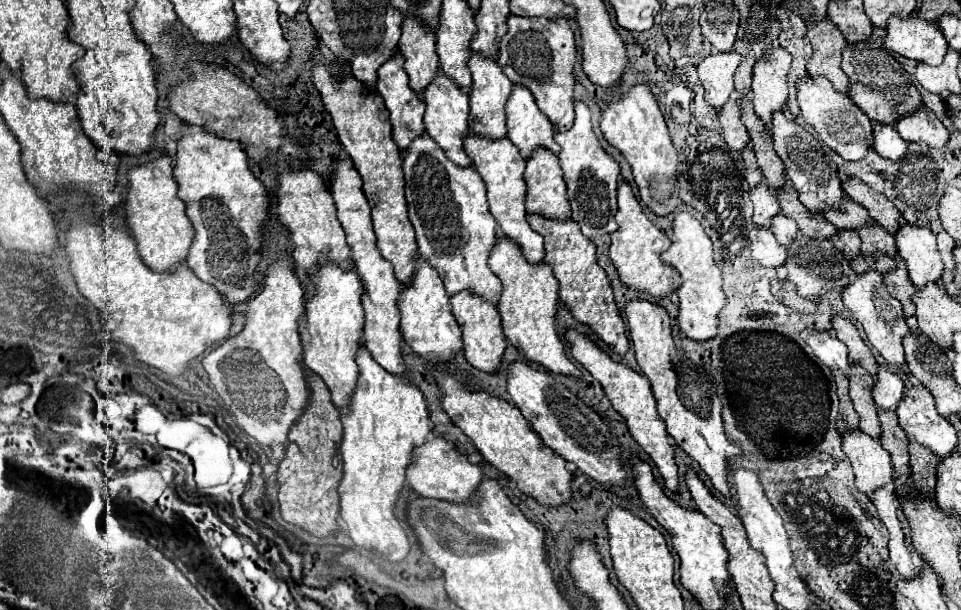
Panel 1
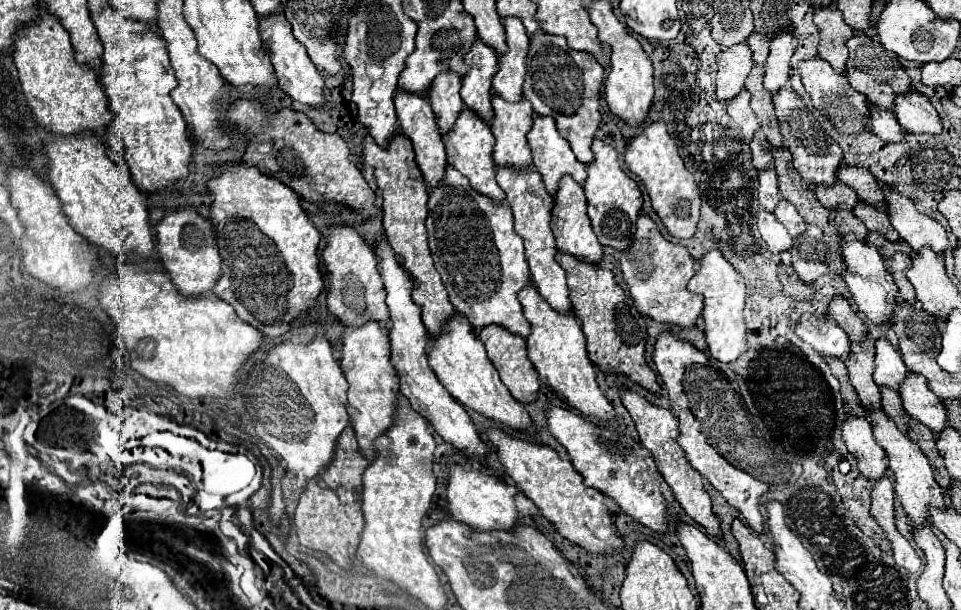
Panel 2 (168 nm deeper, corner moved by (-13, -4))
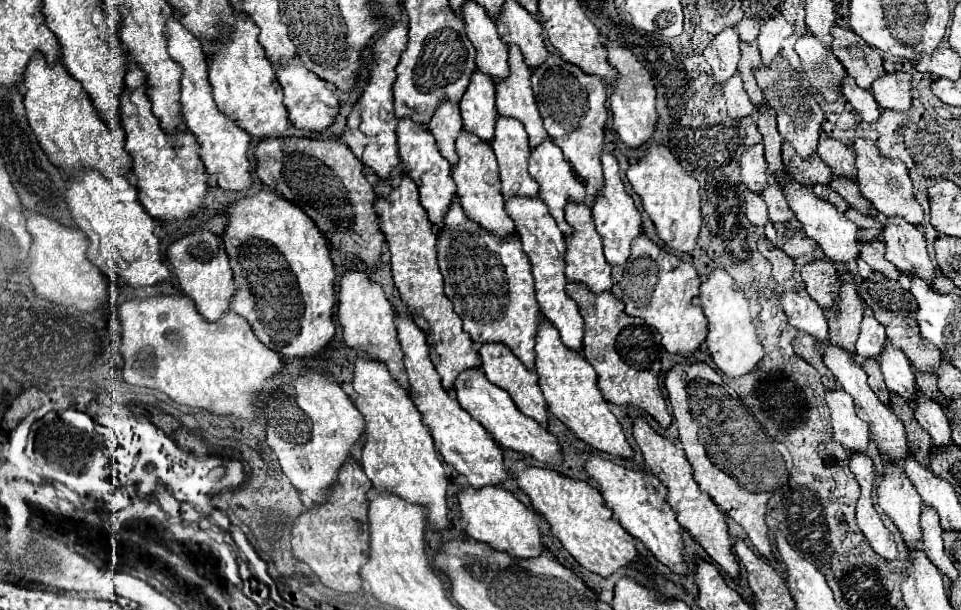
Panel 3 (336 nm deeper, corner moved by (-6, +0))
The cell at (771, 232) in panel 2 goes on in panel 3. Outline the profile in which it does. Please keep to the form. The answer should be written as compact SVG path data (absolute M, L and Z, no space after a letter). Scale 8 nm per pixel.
M746 190L744 192L744 200L746 200L746 218L756 226L756 228L764 228L766 224L768 224L768 208L766 208L766 202L758 196L758 194L754 194L754 192L750 192L750 190Z

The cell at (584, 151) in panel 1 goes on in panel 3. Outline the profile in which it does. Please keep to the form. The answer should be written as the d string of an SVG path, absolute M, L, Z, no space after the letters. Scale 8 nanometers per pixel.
M602 152L600 160L602 160L602 168L604 168L604 188L598 192L596 200L592 202L592 220L594 220L596 232L600 234L600 238L604 242L606 260L610 264L624 266L626 258L630 256L632 240L642 232L642 220L640 220L640 212L638 212L632 196L628 196L626 186L620 178L616 158L610 152Z

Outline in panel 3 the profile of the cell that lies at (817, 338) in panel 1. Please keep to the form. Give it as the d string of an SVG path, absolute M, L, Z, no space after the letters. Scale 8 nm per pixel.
M782 294L782 310L788 316L788 324L814 336L820 342L828 340L828 320L824 310L808 294Z

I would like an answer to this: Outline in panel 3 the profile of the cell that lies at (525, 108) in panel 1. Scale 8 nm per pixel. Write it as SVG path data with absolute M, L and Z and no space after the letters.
M544 138L536 148L530 150L528 172L540 184L538 196L548 204L548 210L550 210L552 218L556 220L558 228L564 234L570 234L570 226L564 220L564 204L566 204L568 198L572 198L572 200L584 200L584 196L586 196L586 184L574 174L574 170L570 168L570 164L562 156L562 150L558 150L558 146L554 144L552 138Z

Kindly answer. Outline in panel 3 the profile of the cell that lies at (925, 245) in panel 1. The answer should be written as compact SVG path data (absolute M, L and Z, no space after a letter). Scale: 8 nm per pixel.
M856 140L854 150L856 150L856 170L858 170L856 178L862 196L866 196L876 206L876 210L886 218L902 216L906 222L920 226L924 222L924 210L912 194L912 180L906 172L906 166L898 160L886 160L884 156L880 156L876 144L868 140Z

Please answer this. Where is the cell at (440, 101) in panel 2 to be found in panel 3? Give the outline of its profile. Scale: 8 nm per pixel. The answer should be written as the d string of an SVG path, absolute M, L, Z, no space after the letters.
M440 100L432 118L430 118L428 130L434 134L440 154L450 164L454 164L454 160L456 160L454 140L456 140L458 132L462 130L462 116L460 116L458 104L454 104L450 100Z

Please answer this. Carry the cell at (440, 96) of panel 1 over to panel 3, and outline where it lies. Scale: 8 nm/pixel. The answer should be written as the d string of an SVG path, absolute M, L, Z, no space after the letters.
M462 130L456 138L456 154L458 162L452 168L452 178L458 188L458 198L462 200L464 212L476 220L482 228L496 232L498 236L506 236L514 232L512 218L504 212L504 200L500 194L500 180L498 180L498 164L496 156L488 142L480 140L476 134Z

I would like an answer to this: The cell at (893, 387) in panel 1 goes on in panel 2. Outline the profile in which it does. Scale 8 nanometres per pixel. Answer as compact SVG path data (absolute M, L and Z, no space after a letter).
M875 340L875 382L899 392L899 382L907 376L907 366L901 360L899 350L887 340Z

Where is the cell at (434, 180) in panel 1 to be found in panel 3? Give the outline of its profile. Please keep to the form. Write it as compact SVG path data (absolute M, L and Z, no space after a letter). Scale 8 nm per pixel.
M452 198L442 230L438 230L436 252L440 274L446 282L444 292L454 304L454 312L462 318L464 332L480 344L484 340L498 340L510 346L526 368L534 370L534 336L542 314L534 300L530 262L520 248L518 236L498 238L494 232L484 230L466 216L460 198Z

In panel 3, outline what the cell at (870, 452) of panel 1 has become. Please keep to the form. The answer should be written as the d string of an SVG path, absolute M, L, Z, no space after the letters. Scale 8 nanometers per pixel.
M828 390L826 404L830 406L834 440L842 444L848 452L866 452L868 448L868 424L856 416L854 402L846 392Z

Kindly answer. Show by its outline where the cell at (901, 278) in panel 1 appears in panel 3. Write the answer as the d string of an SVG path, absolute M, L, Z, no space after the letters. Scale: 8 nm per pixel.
M874 240L874 242L864 242L862 244L862 256L860 258L864 262L868 262L872 270L888 276L890 280L898 280L900 278L898 268L894 268L894 264L890 264L884 254L886 254L884 242L882 240Z

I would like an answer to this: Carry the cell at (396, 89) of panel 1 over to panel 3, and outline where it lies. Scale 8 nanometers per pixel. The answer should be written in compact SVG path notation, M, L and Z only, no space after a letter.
M400 118L398 126L396 126L396 136L398 136L398 152L400 152L402 168L416 182L418 192L420 192L420 204L426 208L430 222L434 222L436 226L442 226L442 216L446 214L446 208L448 208L452 196L456 194L456 184L450 178L450 172L452 172L450 162L438 152L436 144L434 144L434 136L420 122L416 124L410 118Z

